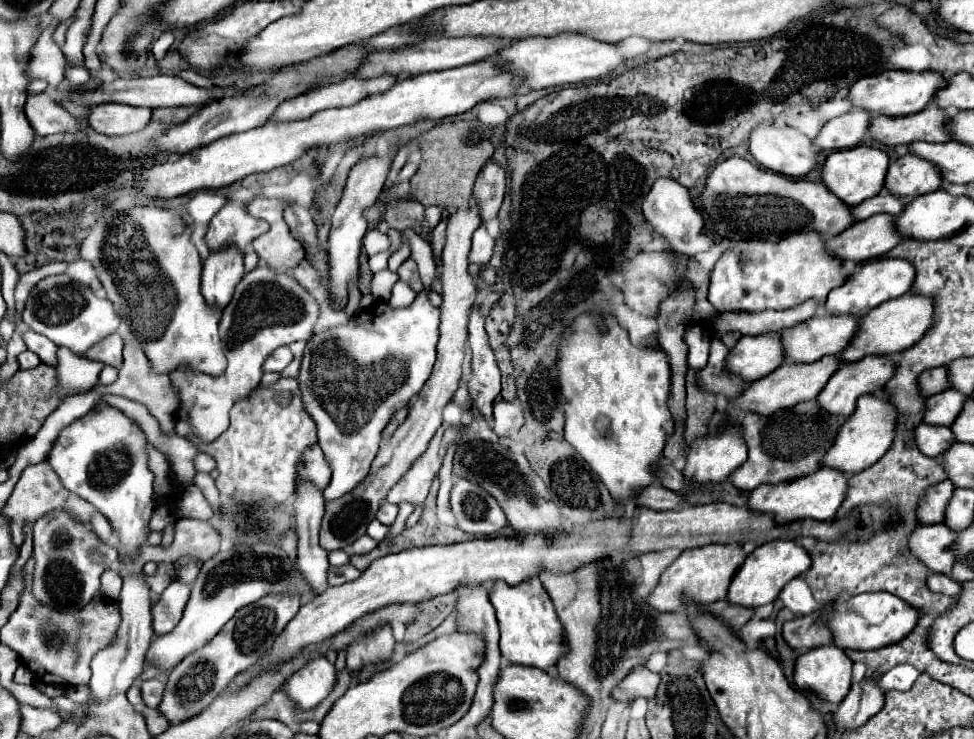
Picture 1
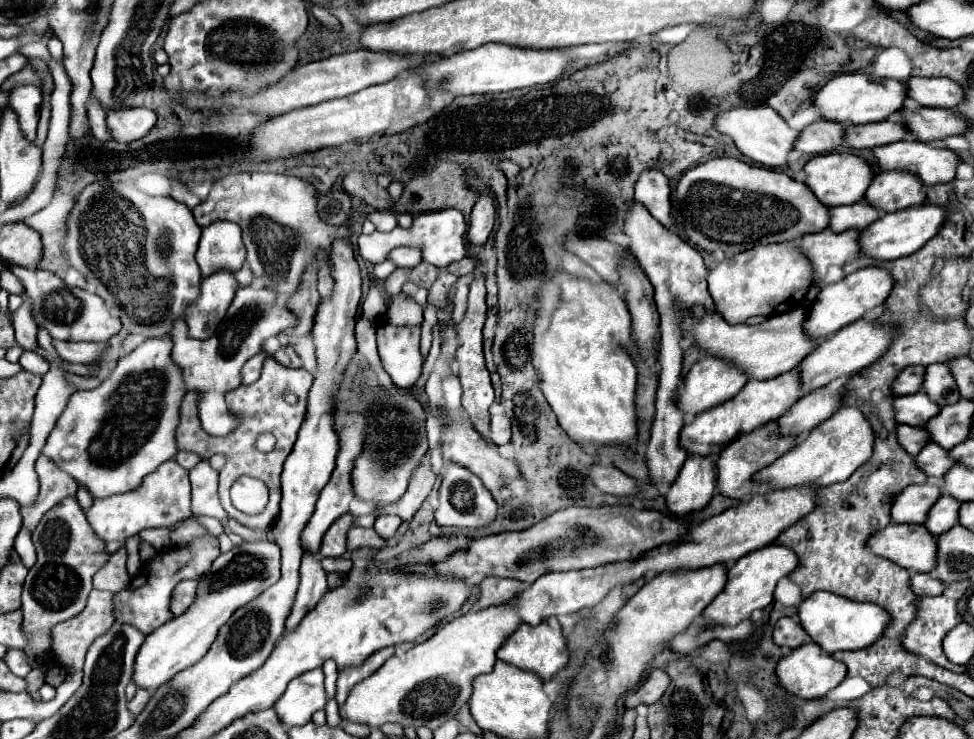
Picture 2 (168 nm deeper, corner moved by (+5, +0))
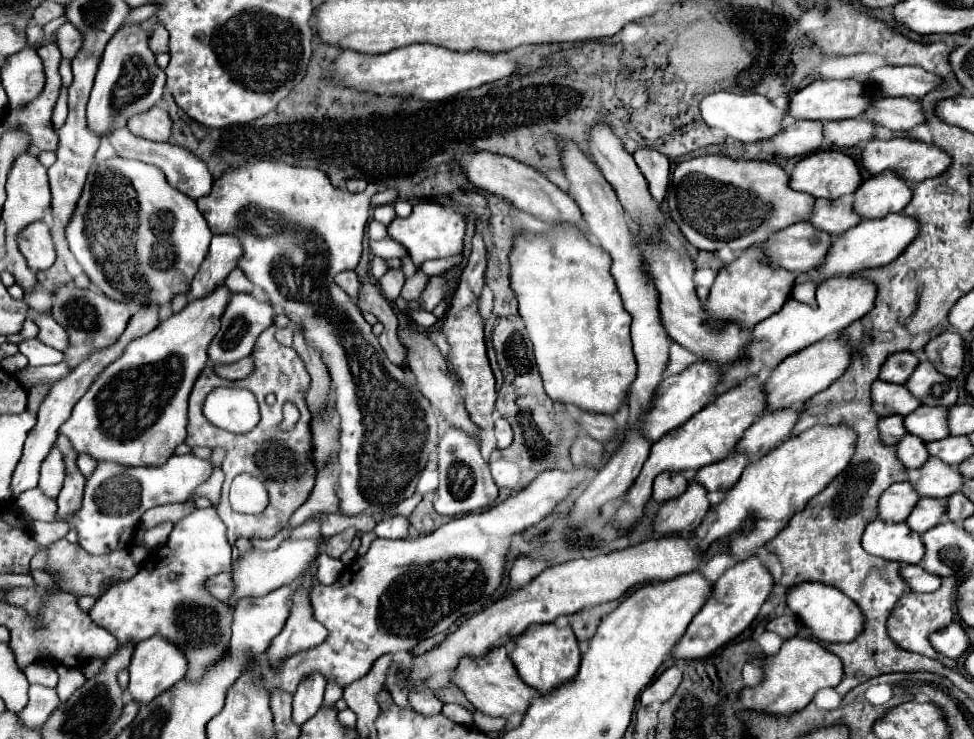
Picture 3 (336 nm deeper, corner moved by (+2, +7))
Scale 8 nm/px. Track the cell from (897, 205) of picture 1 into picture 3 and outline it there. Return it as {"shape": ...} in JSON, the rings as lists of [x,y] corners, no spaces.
{"shape":[[[839,197],[835,201],[817,199],[813,205],[813,213],[809,223],[825,233],[841,235],[843,231],[855,227],[861,221],[861,217],[853,211],[853,203],[849,197]]]}

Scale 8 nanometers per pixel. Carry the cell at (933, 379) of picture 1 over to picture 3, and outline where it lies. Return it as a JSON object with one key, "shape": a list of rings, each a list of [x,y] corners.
{"shape":[[[899,351],[885,359],[879,379],[887,383],[905,383],[907,377],[915,371],[915,365],[919,363],[919,357],[911,351]]]}

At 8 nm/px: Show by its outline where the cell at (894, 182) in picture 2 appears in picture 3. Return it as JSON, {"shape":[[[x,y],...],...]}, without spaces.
{"shape":[[[883,173],[883,177],[869,177],[855,191],[853,209],[863,219],[881,219],[881,217],[887,217],[889,213],[903,211],[907,201],[911,201],[911,187],[903,185],[903,181],[899,181],[899,177],[891,177],[891,173]]]}

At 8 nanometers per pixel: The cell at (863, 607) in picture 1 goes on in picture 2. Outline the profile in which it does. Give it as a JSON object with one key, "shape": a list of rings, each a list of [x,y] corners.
{"shape":[[[814,592],[798,606],[798,618],[810,638],[828,654],[838,650],[862,650],[876,642],[890,624],[890,614],[874,602],[856,602],[830,592]]]}

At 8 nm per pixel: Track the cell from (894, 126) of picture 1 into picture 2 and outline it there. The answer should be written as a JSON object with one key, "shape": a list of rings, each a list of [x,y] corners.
{"shape":[[[872,122],[872,124],[850,124],[846,128],[846,144],[852,148],[876,148],[884,144],[892,144],[896,140],[906,140],[912,134],[902,122]]]}

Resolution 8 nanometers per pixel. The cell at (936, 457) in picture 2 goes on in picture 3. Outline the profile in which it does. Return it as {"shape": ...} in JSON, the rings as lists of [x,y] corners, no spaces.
{"shape":[[[905,435],[897,443],[895,451],[897,451],[897,459],[907,469],[919,469],[919,465],[923,465],[929,459],[925,443],[919,437],[915,437],[915,435]]]}

